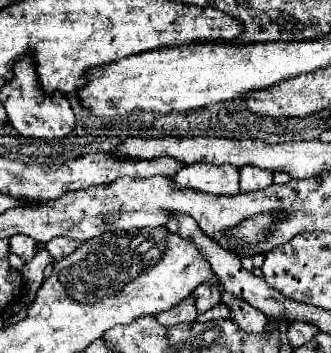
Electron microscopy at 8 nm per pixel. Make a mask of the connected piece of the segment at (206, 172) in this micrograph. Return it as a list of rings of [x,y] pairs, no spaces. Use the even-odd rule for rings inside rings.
[[[191,164],[175,174],[173,186],[175,190],[191,188],[213,196],[235,196],[239,194],[239,168]]]

